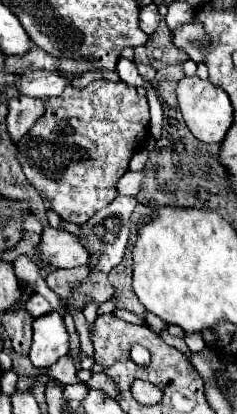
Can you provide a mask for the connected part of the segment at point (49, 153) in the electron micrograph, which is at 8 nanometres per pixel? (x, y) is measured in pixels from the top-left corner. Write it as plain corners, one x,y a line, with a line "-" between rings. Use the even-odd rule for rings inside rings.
93,81
87,87
67,87
59,97
47,99
43,117
17,143
17,159
27,181
47,197
51,209
61,219
83,225
91,215
109,205
117,197
117,181
127,173
127,163
137,147
149,137
149,107
147,99
137,95
133,85
123,81

